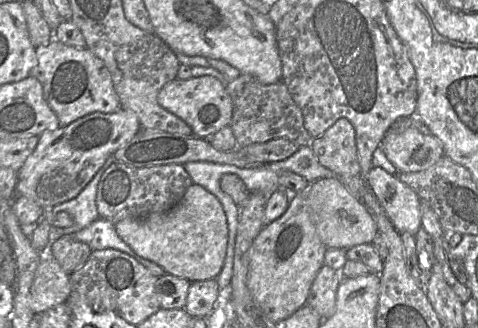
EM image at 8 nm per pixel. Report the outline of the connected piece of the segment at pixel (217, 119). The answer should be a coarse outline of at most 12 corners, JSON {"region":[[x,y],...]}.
{"region":[[214,77],[175,79],[165,110],[208,139],[229,127],[233,104]]}

